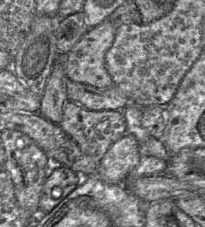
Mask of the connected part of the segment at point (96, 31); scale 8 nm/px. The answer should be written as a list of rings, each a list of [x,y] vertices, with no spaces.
[[[108,20],[89,29],[64,58],[68,80],[99,89],[113,86],[105,55],[115,39],[116,27]]]

